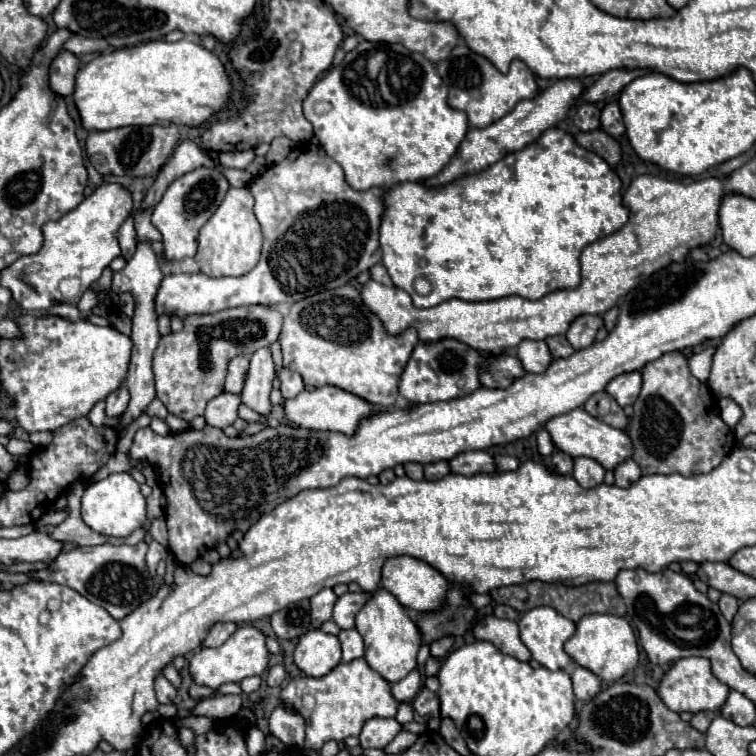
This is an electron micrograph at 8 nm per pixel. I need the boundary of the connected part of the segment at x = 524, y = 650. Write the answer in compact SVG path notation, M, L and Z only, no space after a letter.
M490 615L490 617L480 619L472 631L474 631L476 639L494 643L502 653L522 659L522 661L530 661L530 651L518 637L518 623L516 621L498 619L498 617Z

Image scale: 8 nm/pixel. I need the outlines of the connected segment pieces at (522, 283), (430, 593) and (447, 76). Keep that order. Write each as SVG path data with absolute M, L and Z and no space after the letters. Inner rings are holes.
M548 129L546 133L542 133L542 137L528 145L522 151L514 151L508 153L504 159L496 161L494 165L486 167L480 173L472 173L472 175L462 175L460 179L454 179L448 185L436 185L436 187L428 187L424 183L418 181L404 181L404 183L396 183L390 185L384 193L382 193L382 201L384 201L384 213L382 213L382 221L380 221L380 249L382 249L382 265L386 267L392 283L400 289L404 289L410 297L414 307L422 309L422 307L434 307L438 303L444 303L452 297L464 299L464 301L490 301L490 299L500 299L500 297L510 297L510 295L520 295L524 299L540 299L550 291L556 289L574 289L580 283L580 253L586 245L618 231L626 221L628 221L628 209L622 205L622 183L618 179L618 175L608 167L608 163L594 155L592 151L586 151L584 147L580 147L574 137L562 129ZM424 277L430 281L432 291L428 295L418 295L414 291L414 279Z
M392 557L392 559L386 559L382 565L380 585L384 589L388 589L400 601L400 605L404 605L406 609L412 609L416 613L426 613L426 611L434 611L442 605L442 599L446 599L446 587L450 583L440 571L436 571L434 567L430 567L428 563L424 563L420 559Z
M464 41L456 43L450 57L436 65L436 71L448 87L448 105L464 111L472 127L488 127L490 123L510 113L520 99L536 95L534 75L522 61L514 61L510 71L504 75L486 57L472 53Z

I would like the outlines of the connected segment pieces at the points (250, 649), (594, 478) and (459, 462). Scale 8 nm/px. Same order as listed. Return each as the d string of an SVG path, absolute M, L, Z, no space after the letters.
M242 625L236 629L234 635L230 635L230 639L214 649L202 647L198 653L192 655L190 663L188 663L188 671L194 679L196 685L206 685L210 689L218 689L224 683L240 683L244 677L250 675L260 675L266 667L268 667L268 649L264 643L264 633L258 631L256 627L250 625Z
M576 457L572 475L582 487L590 489L590 487L596 487L596 485L600 485L604 481L604 467L594 459Z
M466 451L448 461L452 473L462 473L462 475L476 475L480 471L492 473L494 471L494 459L486 451Z

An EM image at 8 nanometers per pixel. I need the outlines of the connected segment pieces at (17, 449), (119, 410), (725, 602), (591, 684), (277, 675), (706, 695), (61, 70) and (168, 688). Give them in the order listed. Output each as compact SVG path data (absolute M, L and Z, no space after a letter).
M11 438L6 446L7 451L13 456L30 455L35 446L30 441Z
M126 385L118 387L116 391L112 391L108 397L106 397L106 415L108 417L118 417L126 411L128 407L128 401L130 401L130 393L126 389Z
M724 593L724 595L720 597L718 605L720 605L720 611L722 611L722 615L724 615L728 621L732 621L734 613L738 611L738 599L734 599L732 595L726 595L726 593Z
M584 667L574 669L572 685L574 685L574 697L580 701L590 701L600 691L600 679Z
M274 665L274 667L270 667L270 671L268 671L268 687L278 687L278 685L282 685L282 681L284 681L284 677L286 677L286 673L284 673L284 667L282 665Z
M688 657L678 659L660 679L658 683L658 695L670 707L674 713L698 713L698 711L720 711L720 707L726 703L730 687L720 683L710 669L710 661L704 657Z
M58 53L48 69L48 87L60 97L70 97L74 91L74 77L80 63L72 53Z
M158 673L158 677L154 679L154 689L160 703L172 703L172 699L176 697L176 687L162 673Z

